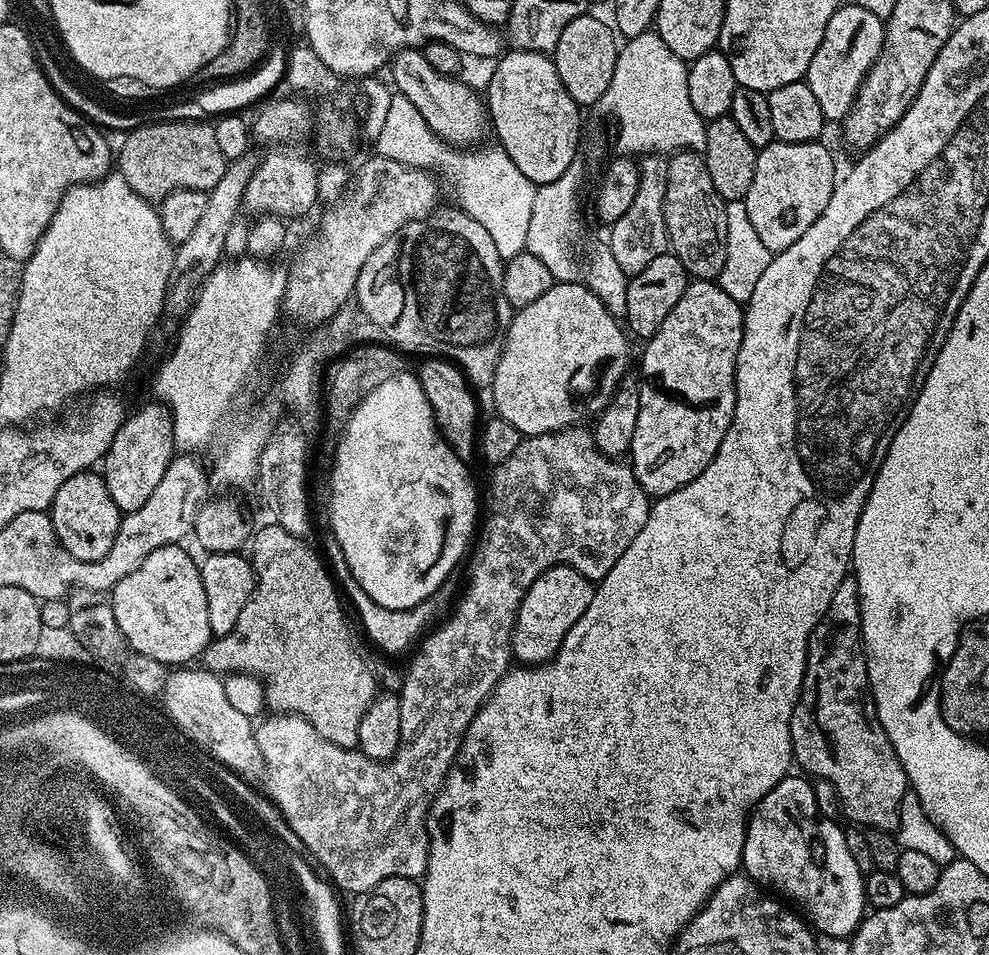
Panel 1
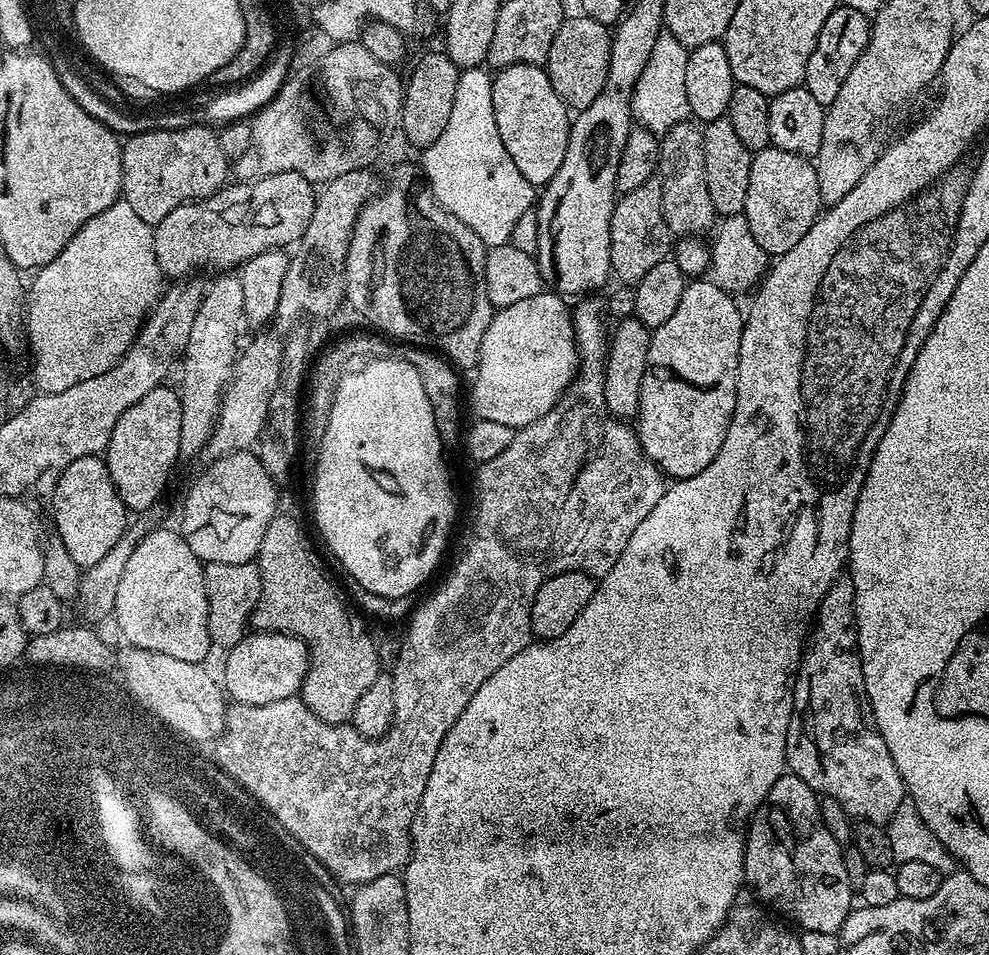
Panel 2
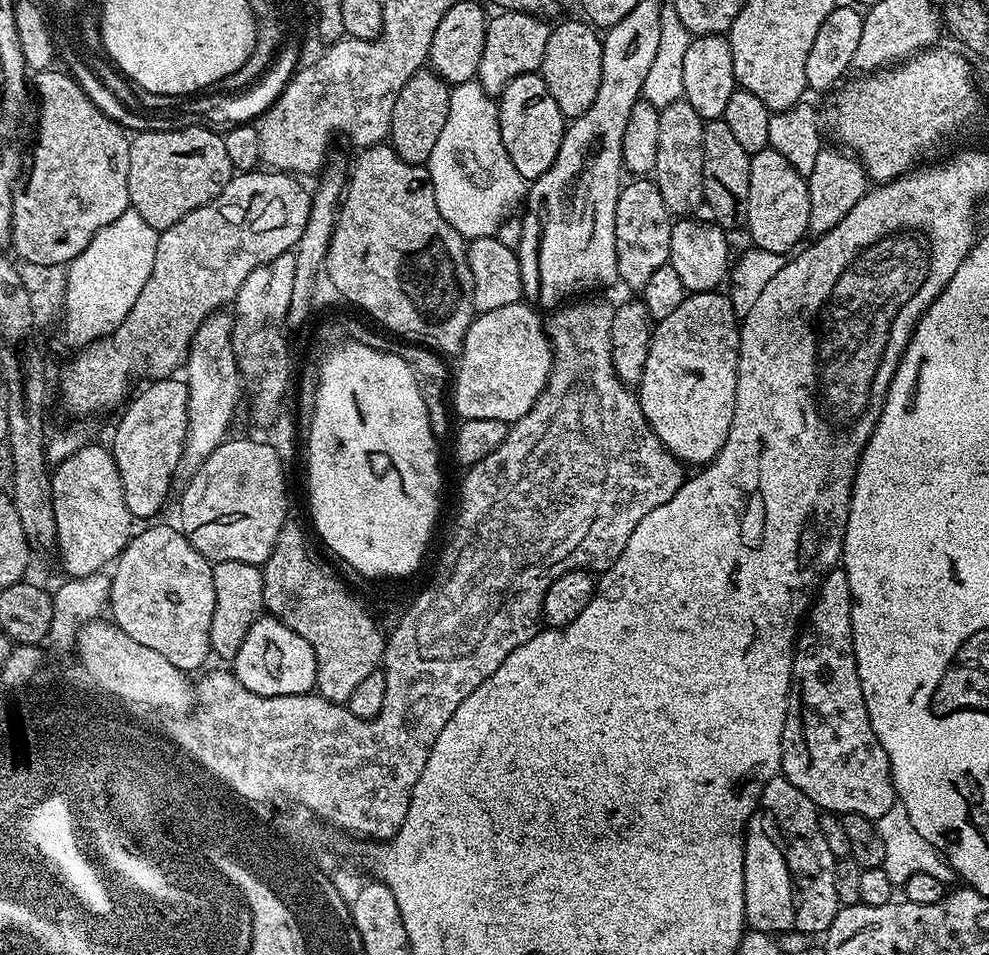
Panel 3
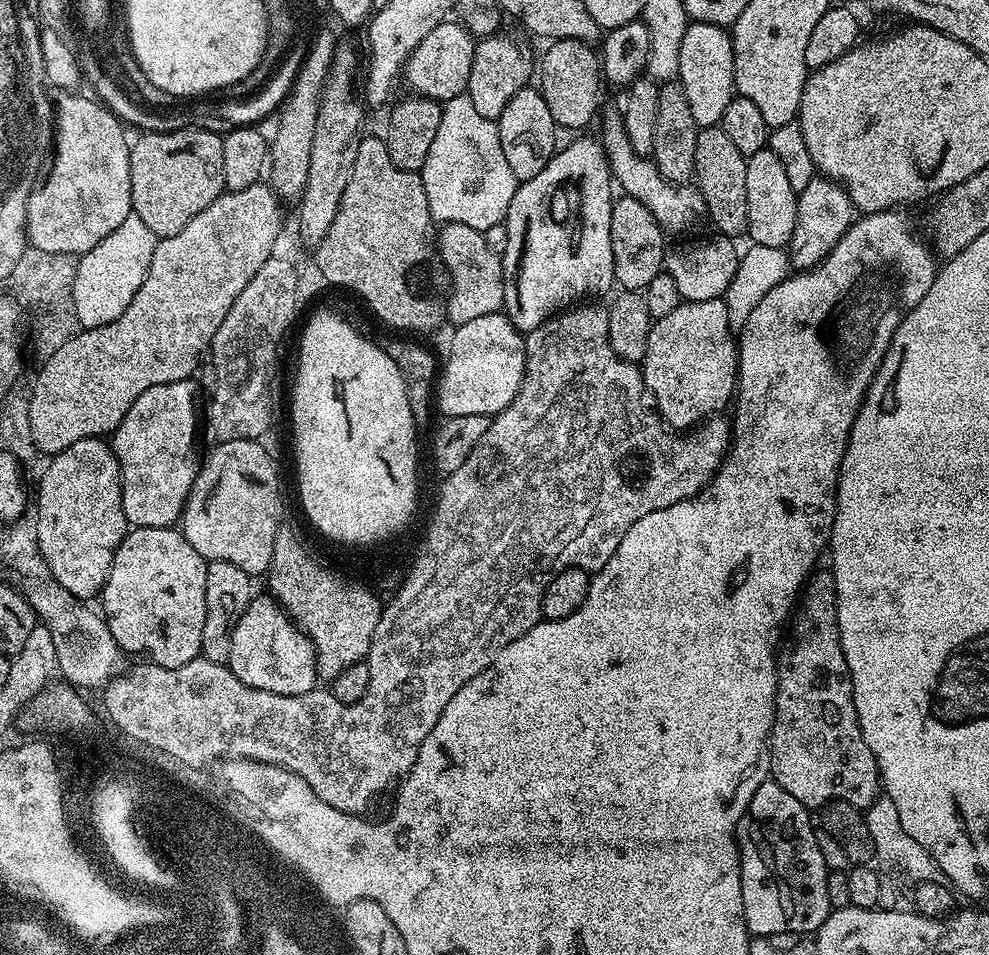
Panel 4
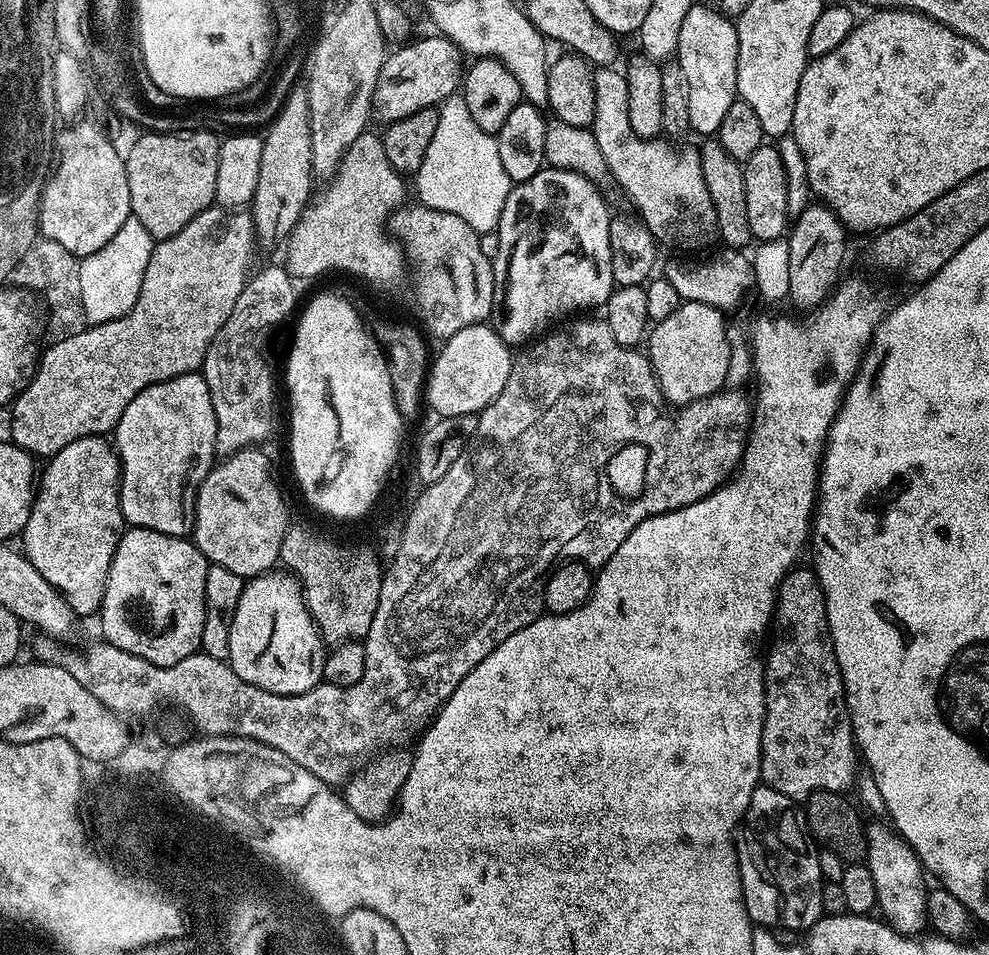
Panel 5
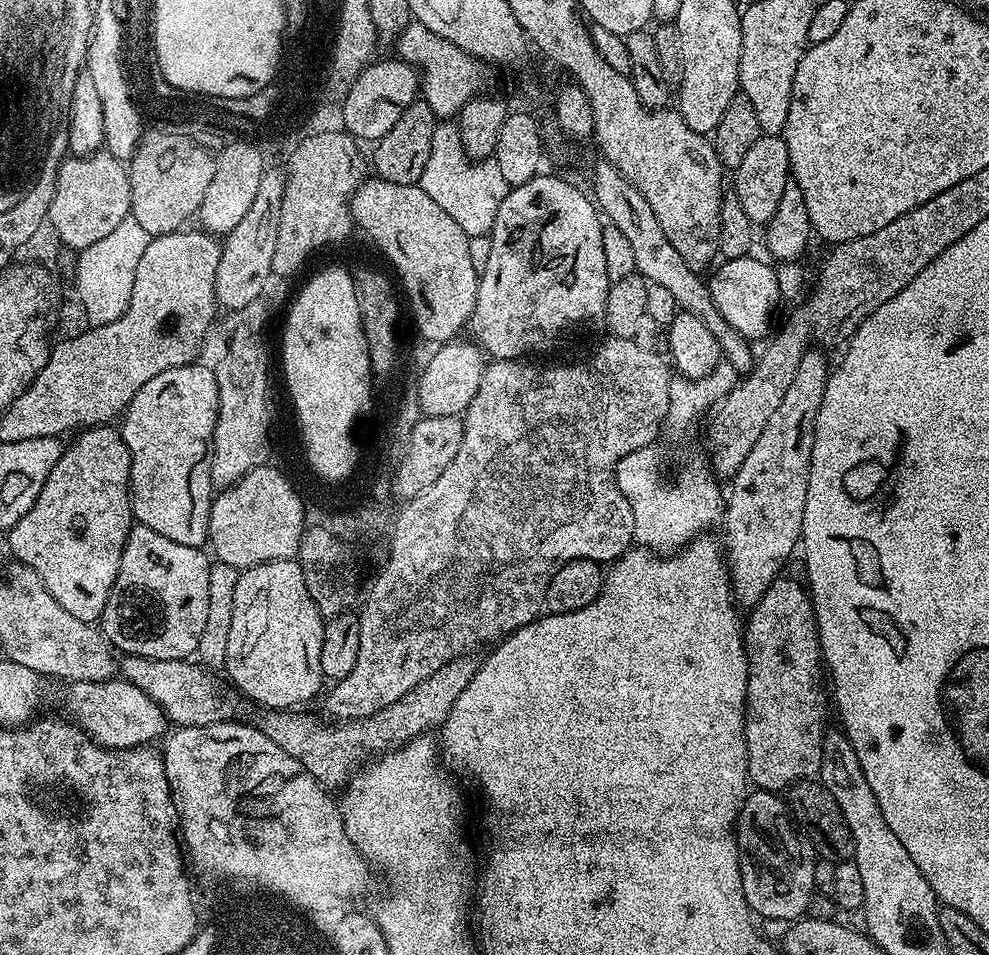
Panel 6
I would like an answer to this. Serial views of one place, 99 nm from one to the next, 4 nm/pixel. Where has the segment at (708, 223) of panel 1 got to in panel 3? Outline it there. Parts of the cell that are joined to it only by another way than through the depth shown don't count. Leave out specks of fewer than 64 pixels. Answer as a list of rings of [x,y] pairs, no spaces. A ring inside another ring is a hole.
[[[683,98],[660,109],[658,118],[658,158],[654,179],[660,188],[662,202],[676,218],[688,218],[696,207],[704,204],[704,151],[702,130],[706,121]]]

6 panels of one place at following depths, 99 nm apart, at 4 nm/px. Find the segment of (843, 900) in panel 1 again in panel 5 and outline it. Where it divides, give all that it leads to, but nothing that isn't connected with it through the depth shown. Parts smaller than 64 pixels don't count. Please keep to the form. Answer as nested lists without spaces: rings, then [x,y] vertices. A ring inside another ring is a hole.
[[[758,786],[738,829],[736,856],[740,859],[744,905],[753,925],[769,930],[789,927],[800,934],[825,915],[822,906],[825,879],[820,869],[820,852],[806,831],[797,801],[778,794],[773,788]]]

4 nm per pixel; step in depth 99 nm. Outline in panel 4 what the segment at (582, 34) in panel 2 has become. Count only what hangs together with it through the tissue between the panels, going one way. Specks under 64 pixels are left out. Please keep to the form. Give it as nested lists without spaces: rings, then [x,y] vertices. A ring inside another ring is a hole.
[[[554,40],[547,47],[544,57],[538,60],[538,91],[550,106],[554,122],[557,126],[590,123],[600,108],[602,60],[597,49],[581,40]]]

